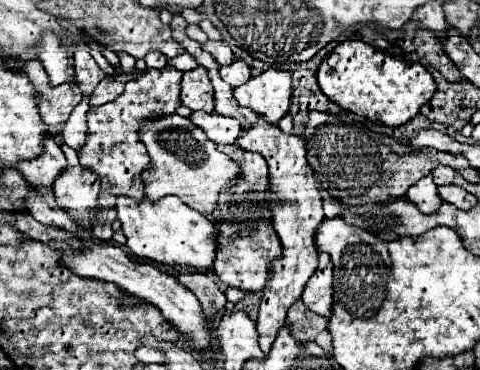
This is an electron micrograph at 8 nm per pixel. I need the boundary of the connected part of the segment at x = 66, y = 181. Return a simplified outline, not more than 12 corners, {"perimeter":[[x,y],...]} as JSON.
{"perimeter":[[81,163],[67,167],[53,193],[87,229],[99,209],[99,179]]}

